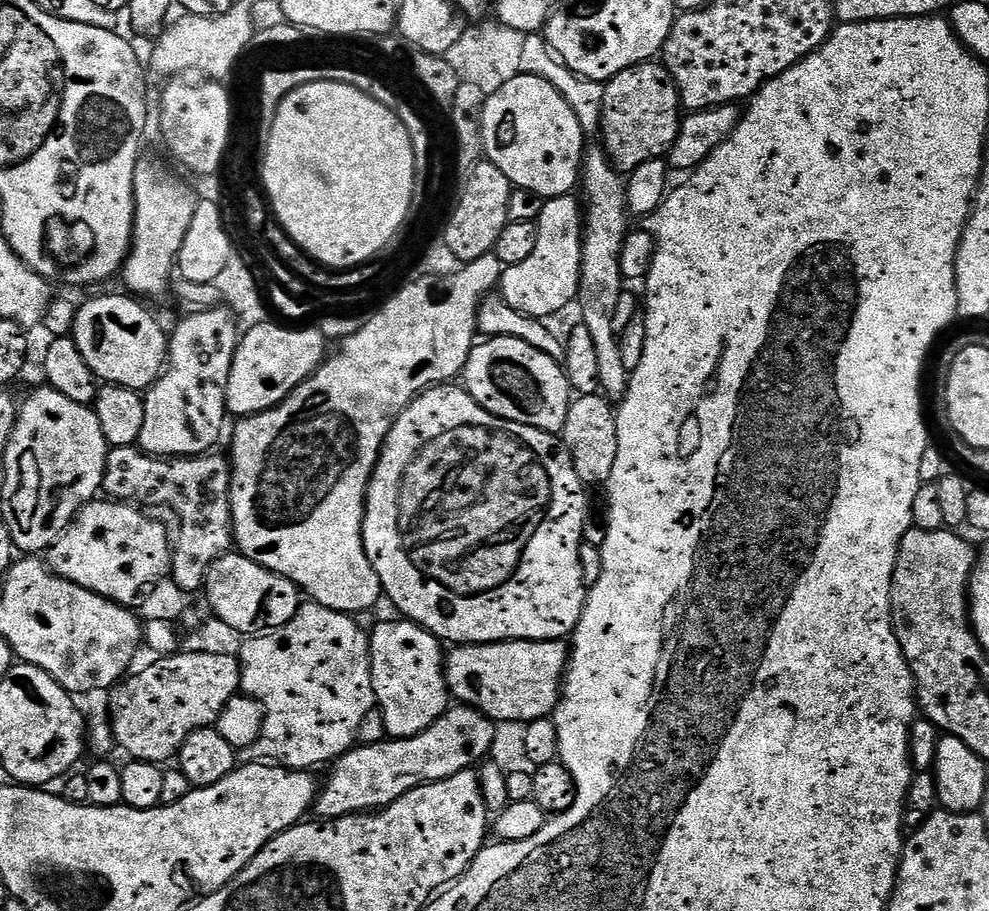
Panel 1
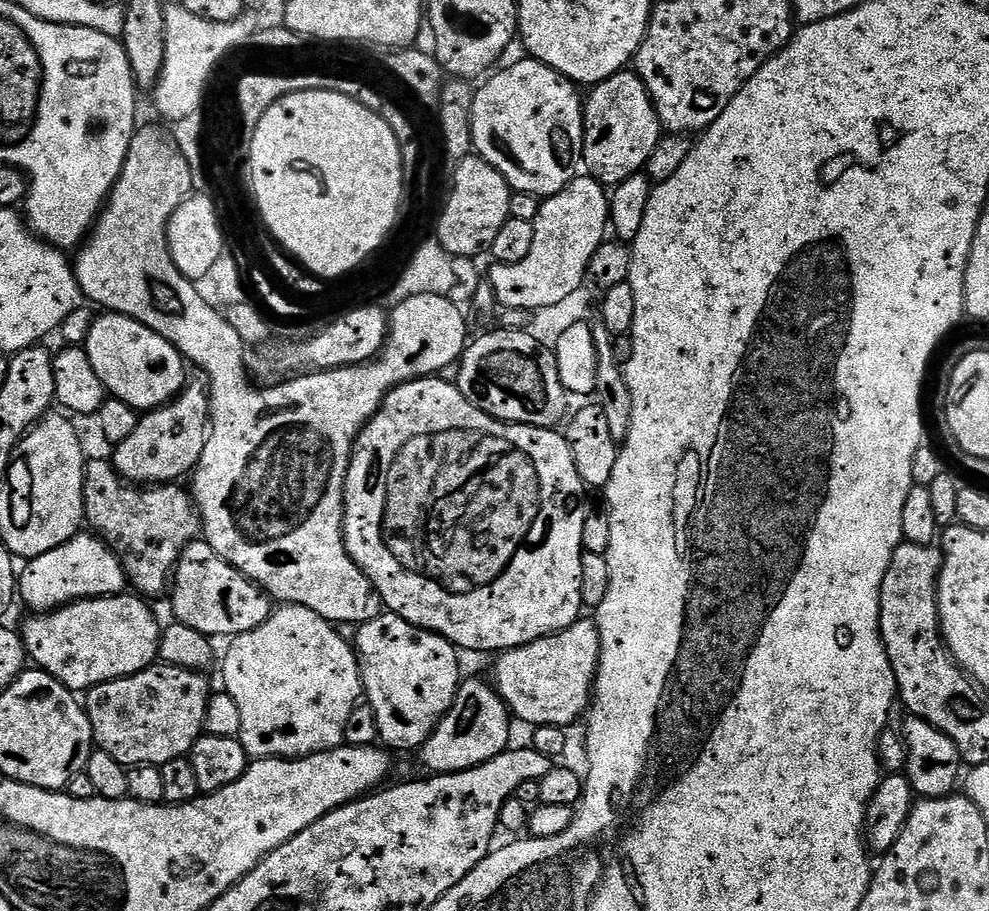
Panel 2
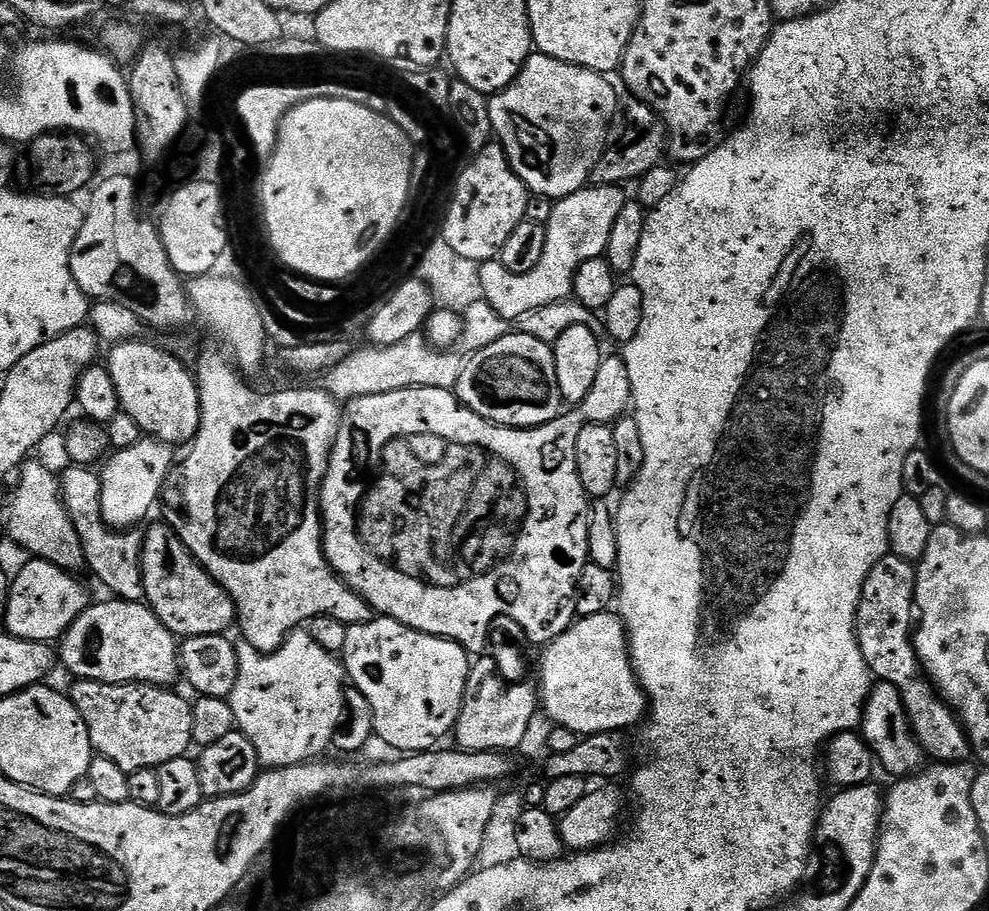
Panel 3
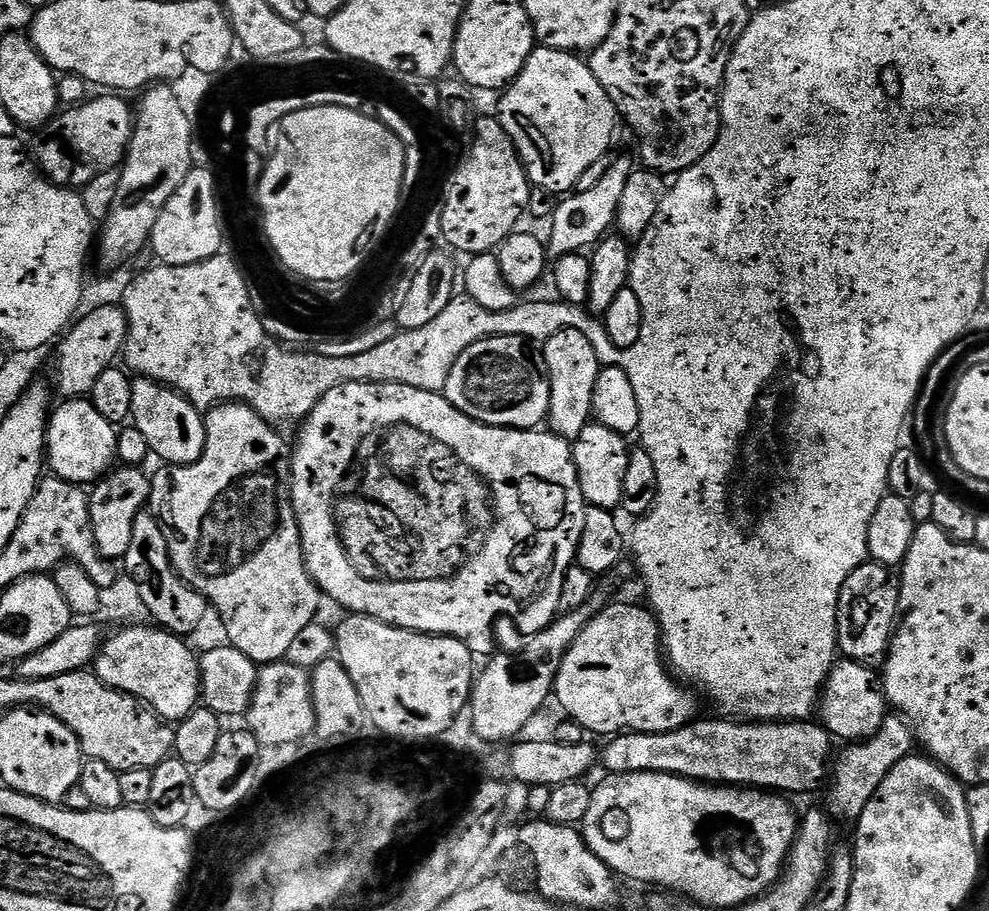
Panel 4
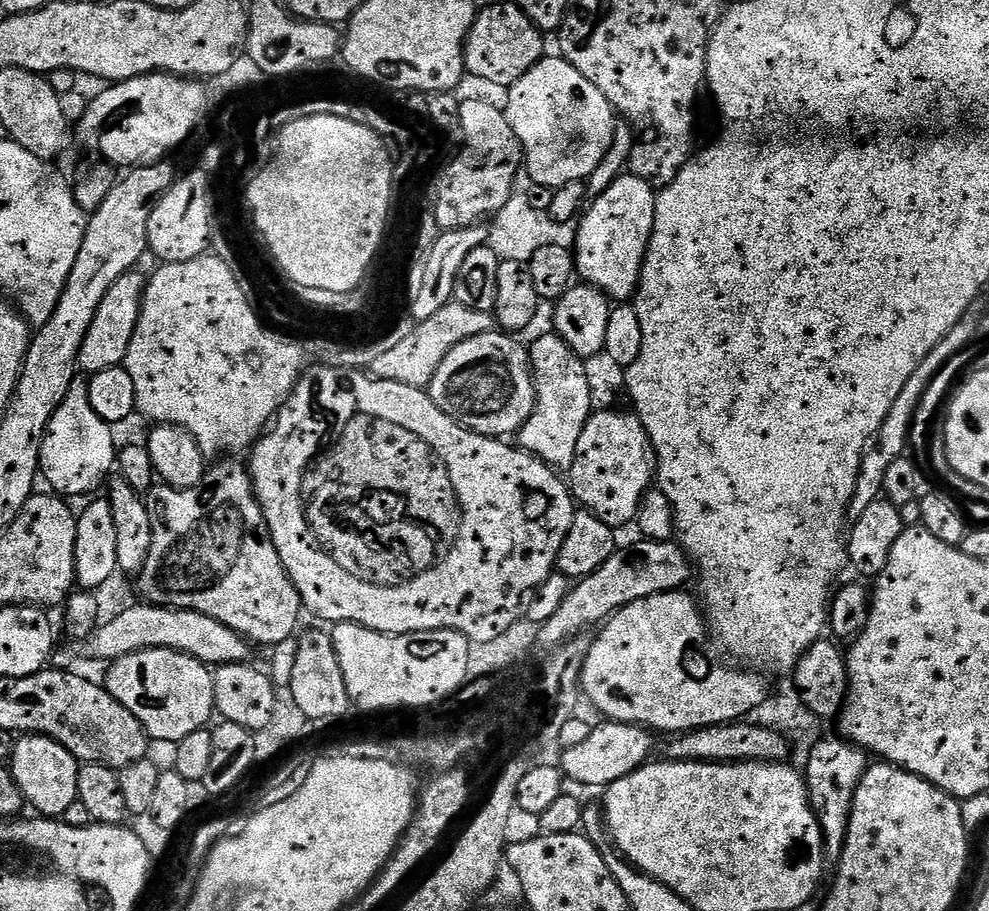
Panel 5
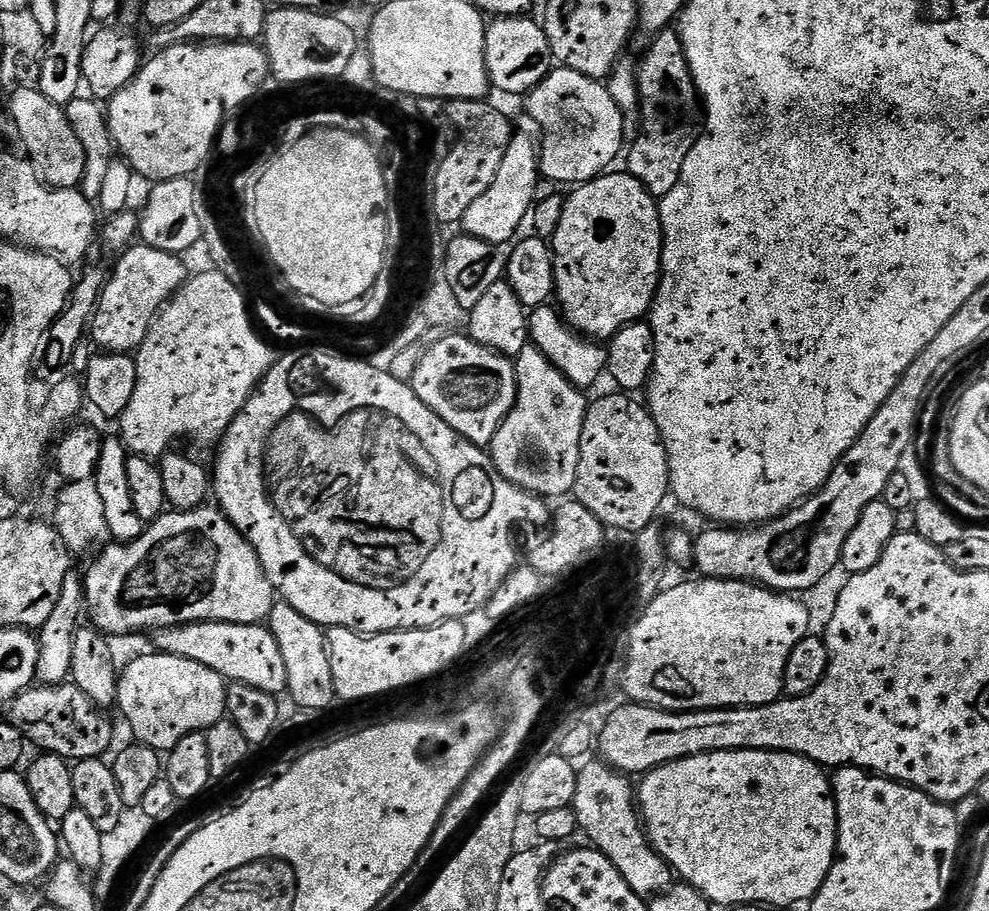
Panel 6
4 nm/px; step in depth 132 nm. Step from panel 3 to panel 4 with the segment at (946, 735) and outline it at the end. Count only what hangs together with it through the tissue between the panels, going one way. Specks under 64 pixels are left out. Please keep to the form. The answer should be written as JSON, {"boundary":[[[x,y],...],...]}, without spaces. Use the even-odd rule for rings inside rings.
{"boundary":[[[866,562],[858,566],[858,570],[854,570],[850,578],[846,578],[838,598],[836,646],[839,655],[859,664],[883,665],[900,611],[900,582],[893,569],[884,568],[875,562]],[[892,714],[882,722],[878,734],[874,734],[868,740],[849,743],[845,748],[848,749],[841,756],[839,753],[834,760],[834,771],[830,776],[832,789],[828,792],[826,808],[833,821],[855,822],[859,820],[862,810],[866,810],[866,802],[870,802],[870,798],[874,798],[878,786],[882,786],[886,774],[890,774],[890,770],[894,770],[894,766],[898,766],[898,762],[913,755],[914,729],[907,720]]]}

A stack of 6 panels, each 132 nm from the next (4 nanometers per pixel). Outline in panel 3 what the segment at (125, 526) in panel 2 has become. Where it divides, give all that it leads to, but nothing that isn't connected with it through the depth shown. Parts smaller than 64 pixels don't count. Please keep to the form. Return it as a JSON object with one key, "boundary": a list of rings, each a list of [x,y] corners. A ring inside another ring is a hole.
{"boundary":[[[68,466],[63,473],[59,473],[60,494],[64,502],[64,509],[70,514],[73,526],[76,527],[78,538],[84,547],[84,558],[87,571],[92,571],[106,587],[113,597],[121,600],[144,600],[144,579],[142,578],[142,550],[144,541],[141,533],[136,530],[117,530],[112,528],[102,518],[102,502],[100,501],[100,477],[91,467]]]}

